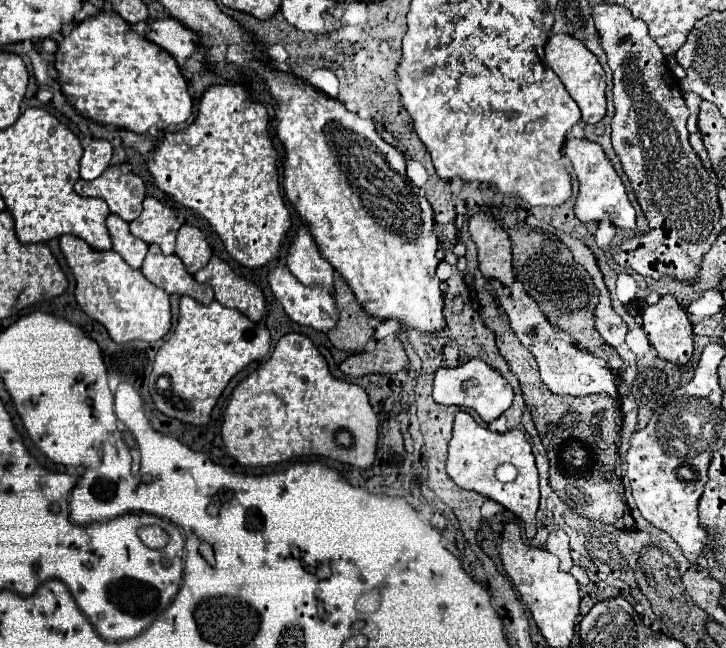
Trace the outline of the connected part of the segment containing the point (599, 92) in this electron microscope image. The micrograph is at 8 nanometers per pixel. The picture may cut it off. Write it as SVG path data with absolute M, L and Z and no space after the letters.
M554 35L546 43L546 63L562 79L570 97L578 103L584 123L598 123L606 115L606 77L596 55L570 35Z

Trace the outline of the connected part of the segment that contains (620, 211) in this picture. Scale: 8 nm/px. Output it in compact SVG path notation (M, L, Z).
M566 139L564 155L572 163L572 167L578 175L578 183L580 183L578 197L576 197L576 203L574 203L574 215L584 223L606 219L616 227L636 229L634 207L628 201L628 195L626 195L626 189L622 185L620 175L614 171L612 163L606 157L606 153L602 151L602 147L594 141L588 141L588 139Z

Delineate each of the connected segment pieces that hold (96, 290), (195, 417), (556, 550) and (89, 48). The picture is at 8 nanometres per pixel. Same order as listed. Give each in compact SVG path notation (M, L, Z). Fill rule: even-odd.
M108 215L106 225L112 237L114 251L92 249L86 241L78 239L76 235L60 237L60 249L76 277L76 301L88 317L100 321L106 327L108 335L116 343L136 339L158 341L172 327L172 311L170 295L164 289L150 283L140 271L136 271L142 267L148 245L134 237L128 229L128 223L118 215Z
M182 297L174 335L156 353L154 369L148 381L156 409L166 417L174 417L190 425L206 425L230 379L252 361L262 359L270 351L270 341L272 339L266 327L260 327L236 309L226 309L218 301L202 305L192 297ZM162 375L170 379L168 391L156 389L156 379Z
M552 531L548 535L548 541L544 545L552 555L560 559L560 569L570 571L572 569L572 557L570 557L570 547L568 547L568 535L564 531Z
M114 9L76 23L58 43L54 67L62 93L74 109L86 113L96 123L146 133L152 125L166 129L186 123L192 115L188 83L174 57L138 35Z

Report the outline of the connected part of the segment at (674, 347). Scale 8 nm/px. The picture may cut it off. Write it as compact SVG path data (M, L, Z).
M672 295L662 297L656 305L650 305L642 313L644 333L660 359L674 365L684 365L692 357L692 323L686 311Z

